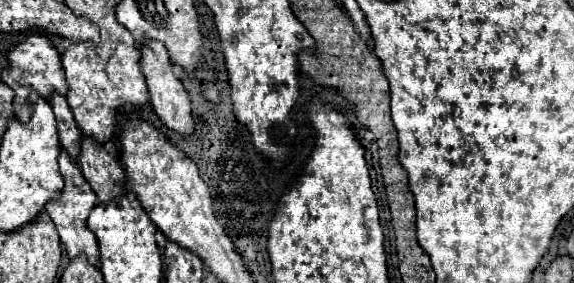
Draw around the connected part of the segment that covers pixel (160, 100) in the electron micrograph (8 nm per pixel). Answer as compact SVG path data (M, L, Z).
M149 40L145 46L141 46L141 54L143 54L141 68L143 68L145 78L147 78L147 86L149 86L149 94L151 94L151 104L153 104L155 114L161 118L161 122L169 130L177 132L179 136L183 136L183 138L193 136L195 128L193 128L193 116L191 116L191 102L189 102L189 96L187 96L183 84L173 74L173 68L169 64L169 54L167 54L165 44Z

